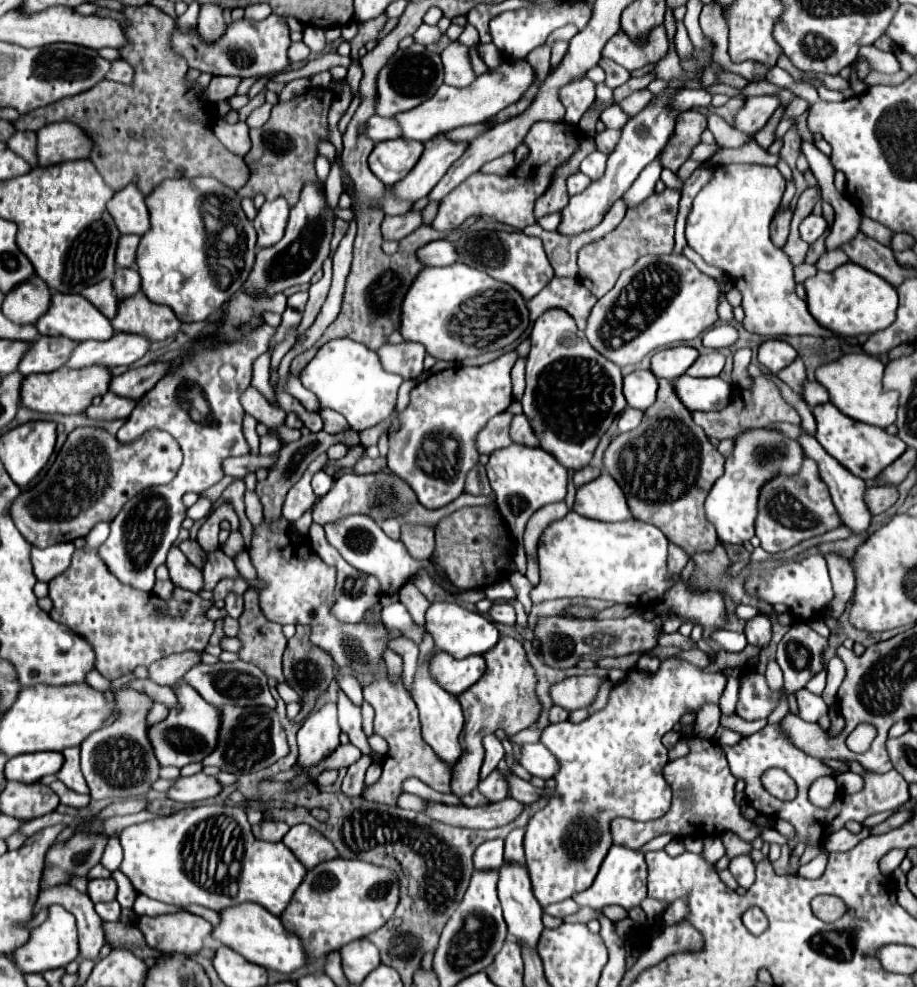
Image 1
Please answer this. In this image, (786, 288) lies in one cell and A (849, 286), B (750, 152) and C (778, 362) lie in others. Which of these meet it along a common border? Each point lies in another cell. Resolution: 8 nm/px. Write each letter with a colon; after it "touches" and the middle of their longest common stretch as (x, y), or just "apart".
A: touches (817, 320)
B: touches (745, 163)
C: touches (773, 337)

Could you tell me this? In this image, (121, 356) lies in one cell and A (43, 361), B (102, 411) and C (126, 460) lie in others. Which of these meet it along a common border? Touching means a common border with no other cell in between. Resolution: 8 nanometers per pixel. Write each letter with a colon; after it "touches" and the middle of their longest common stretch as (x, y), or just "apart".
A: touches (70, 353)
B: apart
C: apart

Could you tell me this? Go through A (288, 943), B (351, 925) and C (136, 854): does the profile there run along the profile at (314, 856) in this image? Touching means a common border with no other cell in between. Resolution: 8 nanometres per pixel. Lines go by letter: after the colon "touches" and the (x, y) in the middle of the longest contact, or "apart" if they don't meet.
A: apart
B: touches (322, 861)
C: touches (294, 855)

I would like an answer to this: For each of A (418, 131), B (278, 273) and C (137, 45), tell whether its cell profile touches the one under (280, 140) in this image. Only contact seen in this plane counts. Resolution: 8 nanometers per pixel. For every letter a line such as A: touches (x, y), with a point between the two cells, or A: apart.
A: apart
B: touches (301, 190)
C: touches (249, 174)

